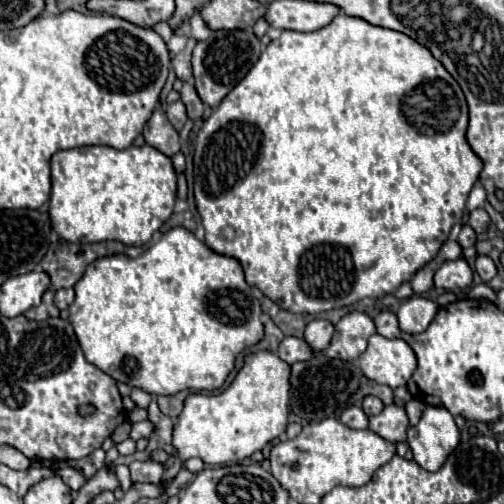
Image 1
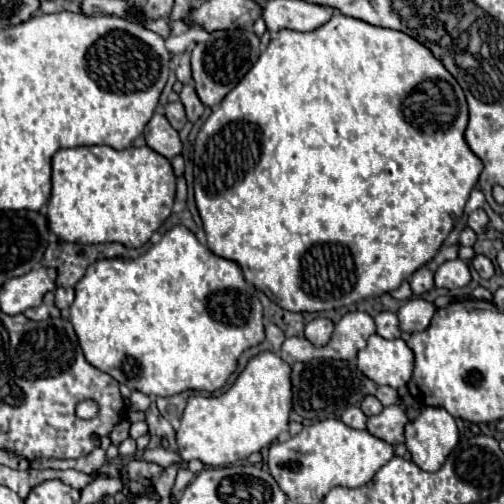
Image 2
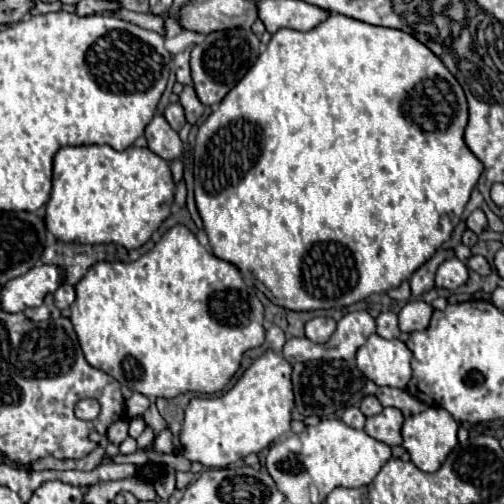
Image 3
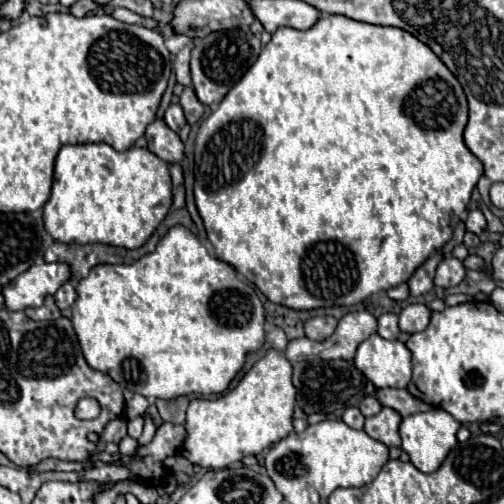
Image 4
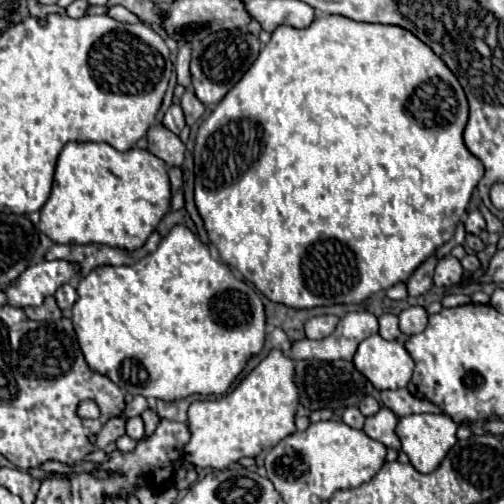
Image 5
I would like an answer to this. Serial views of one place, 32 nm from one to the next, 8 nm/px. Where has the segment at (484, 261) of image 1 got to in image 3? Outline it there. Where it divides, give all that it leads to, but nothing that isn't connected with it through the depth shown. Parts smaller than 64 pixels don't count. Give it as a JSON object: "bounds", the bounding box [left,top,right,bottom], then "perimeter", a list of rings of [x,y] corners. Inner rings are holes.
{"bounds":[466,256,492,276],"perimeter":[[[472,256],[466,264],[468,264],[468,268],[472,268],[472,270],[480,272],[482,276],[488,276],[488,274],[492,272],[492,266],[488,264],[488,260],[486,260],[484,256]]]}

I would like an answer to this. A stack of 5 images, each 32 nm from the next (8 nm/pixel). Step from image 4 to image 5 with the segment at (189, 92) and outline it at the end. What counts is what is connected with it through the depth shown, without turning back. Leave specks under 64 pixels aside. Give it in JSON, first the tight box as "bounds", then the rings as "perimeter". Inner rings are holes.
{"bounds":[180,88,204,126],"perimeter":[[[186,88],[186,92],[180,98],[180,106],[184,110],[188,126],[192,126],[194,122],[198,122],[202,118],[202,114],[204,114],[204,104],[196,98],[196,94],[194,94],[192,88]]]}

